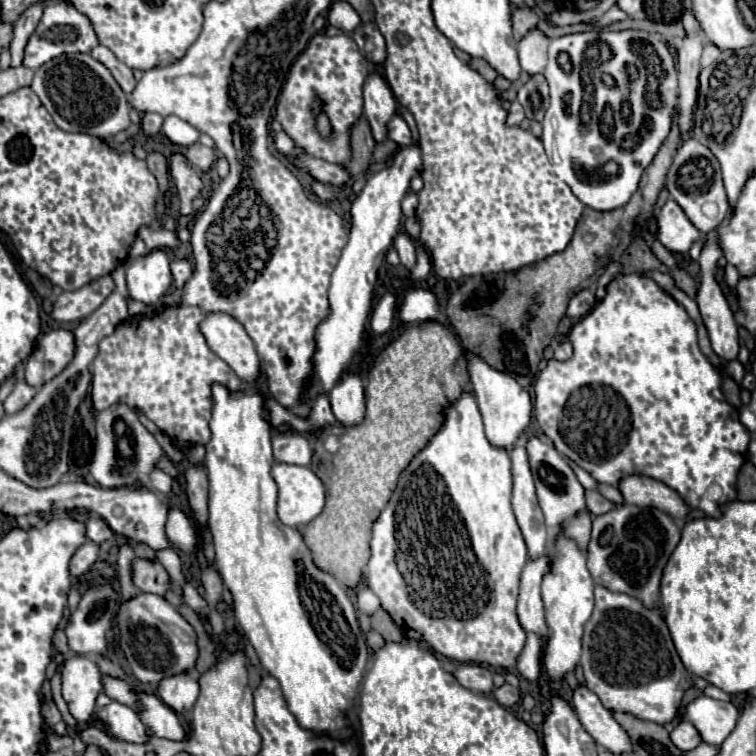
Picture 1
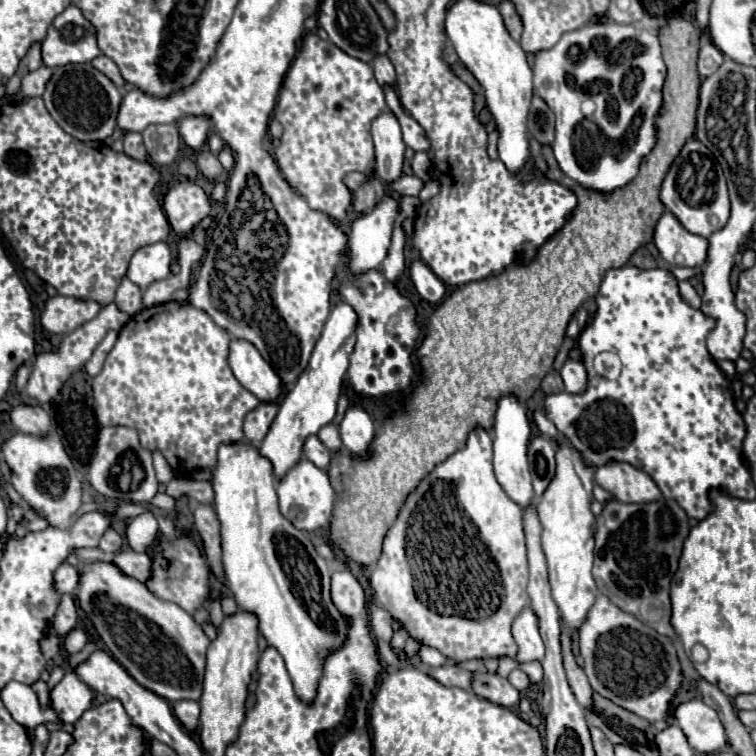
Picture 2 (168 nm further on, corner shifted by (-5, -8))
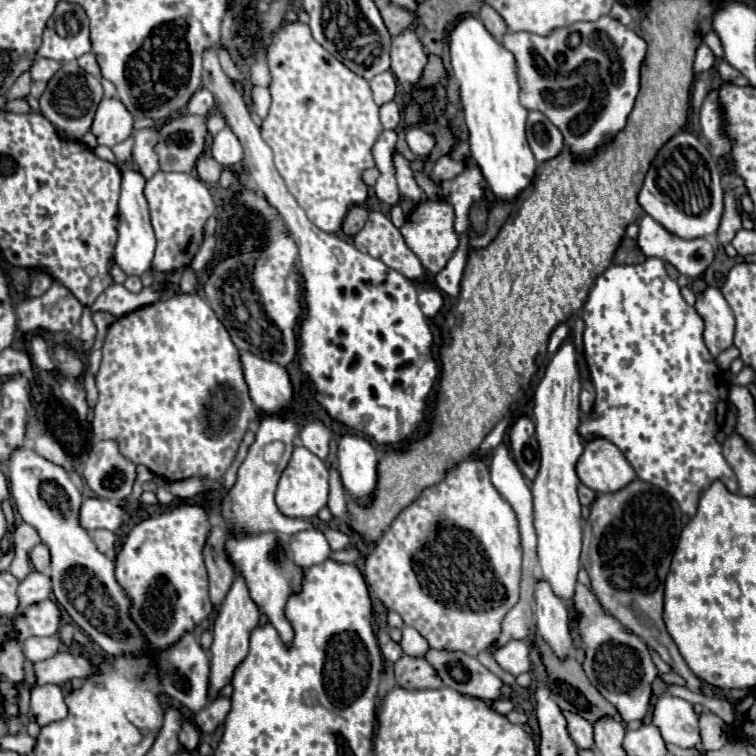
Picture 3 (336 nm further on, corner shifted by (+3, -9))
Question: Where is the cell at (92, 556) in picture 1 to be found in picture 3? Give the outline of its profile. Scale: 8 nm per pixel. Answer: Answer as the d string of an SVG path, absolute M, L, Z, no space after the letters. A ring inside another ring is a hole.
M31 571L19 585L19 601L21 601L21 607L27 607L27 605L33 605L33 603L39 603L43 599L49 599L53 593L53 585L51 585L51 577L49 575L43 575L39 571Z

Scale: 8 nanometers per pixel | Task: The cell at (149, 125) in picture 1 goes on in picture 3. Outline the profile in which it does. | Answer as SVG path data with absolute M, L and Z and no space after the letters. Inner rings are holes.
M153 127L139 129L135 133L135 143L133 143L133 161L139 169L139 173L149 179L159 171L159 157L155 151L155 145L159 143L159 133Z

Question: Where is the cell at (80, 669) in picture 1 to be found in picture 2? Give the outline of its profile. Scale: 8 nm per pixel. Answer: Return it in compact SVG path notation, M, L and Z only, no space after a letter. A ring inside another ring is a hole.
M69 668L63 680L51 690L51 708L57 712L61 722L75 724L81 714L91 706L93 692L83 684Z

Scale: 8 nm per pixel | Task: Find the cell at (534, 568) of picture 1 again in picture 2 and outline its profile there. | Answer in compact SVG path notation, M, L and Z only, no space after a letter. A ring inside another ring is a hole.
M527 606L513 622L513 638L517 642L517 662L525 664L525 662L535 662L535 660L543 660L545 654L545 646L543 640L539 636L539 628L537 628L537 616L535 612Z

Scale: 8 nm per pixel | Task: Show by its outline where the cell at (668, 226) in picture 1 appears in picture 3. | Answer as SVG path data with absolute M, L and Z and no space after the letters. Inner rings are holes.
M645 215L639 223L637 243L647 257L657 255L659 259L671 263L681 275L691 279L703 275L715 257L715 249L707 239L681 239L649 215Z

